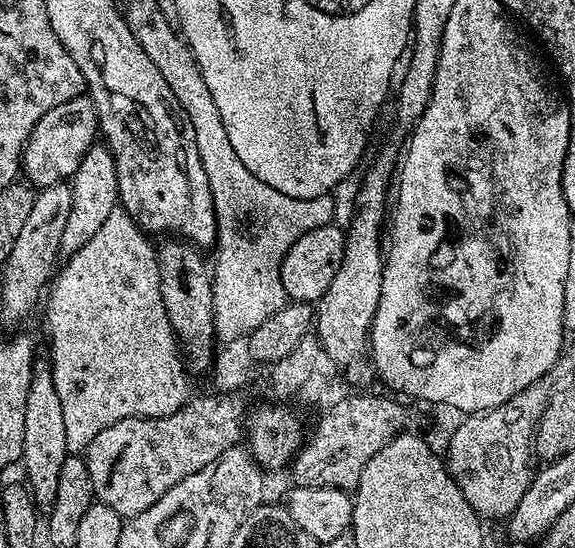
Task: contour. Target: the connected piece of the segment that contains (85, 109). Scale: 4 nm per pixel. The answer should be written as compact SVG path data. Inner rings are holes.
M89 94L77 95L72 101L64 101L64 105L56 105L56 109L48 109L48 113L36 121L22 149L20 171L25 182L41 189L70 181L99 135L96 109Z

